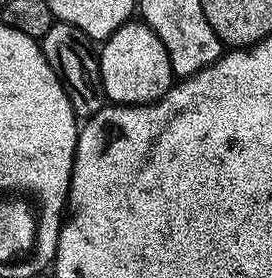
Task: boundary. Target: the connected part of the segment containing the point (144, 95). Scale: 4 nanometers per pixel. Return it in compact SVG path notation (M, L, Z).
M142 20L126 22L124 26L112 32L107 41L102 43L97 57L103 96L108 103L146 106L147 103L161 98L173 85L169 52L165 52L165 44L161 44L157 32L150 30Z

